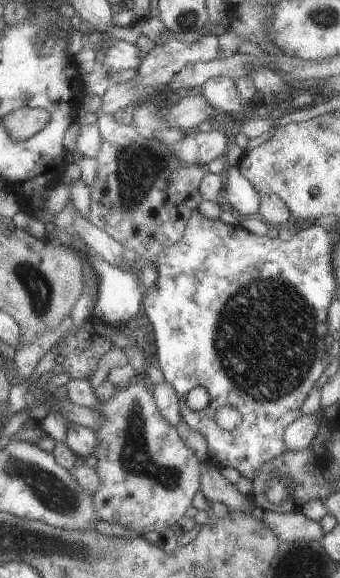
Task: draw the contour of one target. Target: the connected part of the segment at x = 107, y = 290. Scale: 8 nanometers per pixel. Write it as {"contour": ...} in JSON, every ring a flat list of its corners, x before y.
{"contour":[[92,259,92,267,100,277,96,305,92,315,104,321,134,321,140,313,142,299,150,289,140,283,138,273,132,267,110,267,100,259]]}

